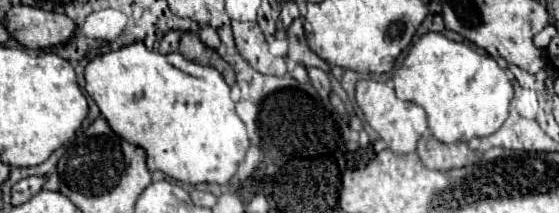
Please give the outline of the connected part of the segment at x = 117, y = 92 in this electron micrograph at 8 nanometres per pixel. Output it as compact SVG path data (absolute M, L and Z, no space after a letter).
M132 43L92 59L84 71L84 77L88 95L96 101L112 131L146 149L150 171L162 171L166 177L190 185L228 183L250 149L246 125L234 111L230 87L222 75L212 67L186 61L180 53L160 55L146 49L144 43Z

